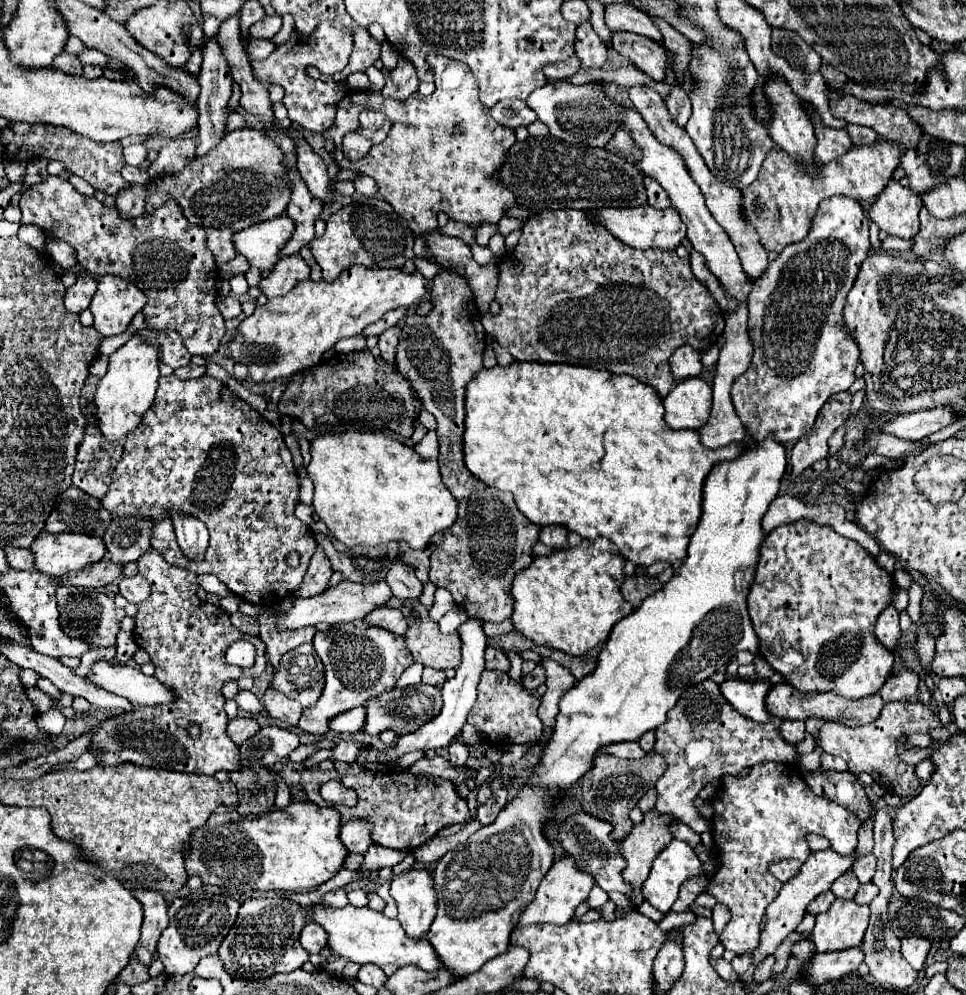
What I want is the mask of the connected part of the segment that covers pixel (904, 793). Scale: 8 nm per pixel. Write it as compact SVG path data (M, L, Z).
M893 701L883 707L881 715L873 723L863 725L863 727L847 727L843 723L827 721L821 727L819 739L815 743L825 753L841 757L849 765L849 773L859 775L865 771L887 791L891 791L903 799L909 799L917 793L917 789L921 787L921 781L915 775L915 765L907 765L899 759L897 739L903 735L913 735L913 733L929 733L935 727L939 727L939 717L925 703L921 703L921 701Z

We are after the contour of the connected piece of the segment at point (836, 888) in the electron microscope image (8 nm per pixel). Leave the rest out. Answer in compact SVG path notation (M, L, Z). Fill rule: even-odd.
M847 871L847 875L843 875L843 879L837 879L837 881L831 885L831 891L833 891L833 895L839 897L839 899L853 899L857 887L859 887L859 881L855 879L853 871Z

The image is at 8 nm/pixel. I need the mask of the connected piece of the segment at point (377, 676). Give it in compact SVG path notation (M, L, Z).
M365 619L335 623L323 633L315 633L313 639L315 653L325 665L325 687L321 697L313 707L303 709L299 719L299 729L311 735L329 733L329 721L339 713L345 713L353 707L365 705L369 699L395 687L401 673L413 665L413 657L405 647L405 637L393 635L387 629L369 625Z

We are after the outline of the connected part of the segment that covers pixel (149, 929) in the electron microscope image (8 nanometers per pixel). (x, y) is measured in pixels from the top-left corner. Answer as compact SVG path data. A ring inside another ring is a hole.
M135 891L135 899L143 905L143 927L141 939L135 947L135 955L145 963L151 965L151 955L155 953L155 943L163 929L169 925L167 919L167 903L159 891Z

